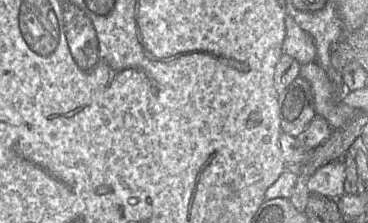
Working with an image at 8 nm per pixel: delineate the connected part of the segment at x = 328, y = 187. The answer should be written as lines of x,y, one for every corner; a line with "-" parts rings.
338,159
320,167
308,181
311,194
319,194
332,200
345,194
344,182
346,166
343,159

